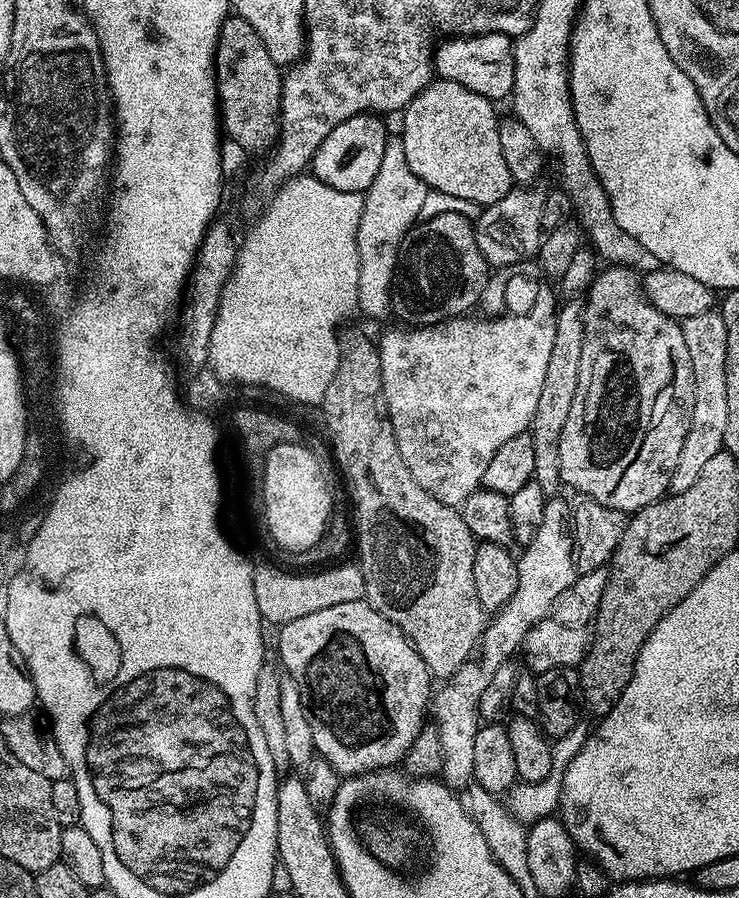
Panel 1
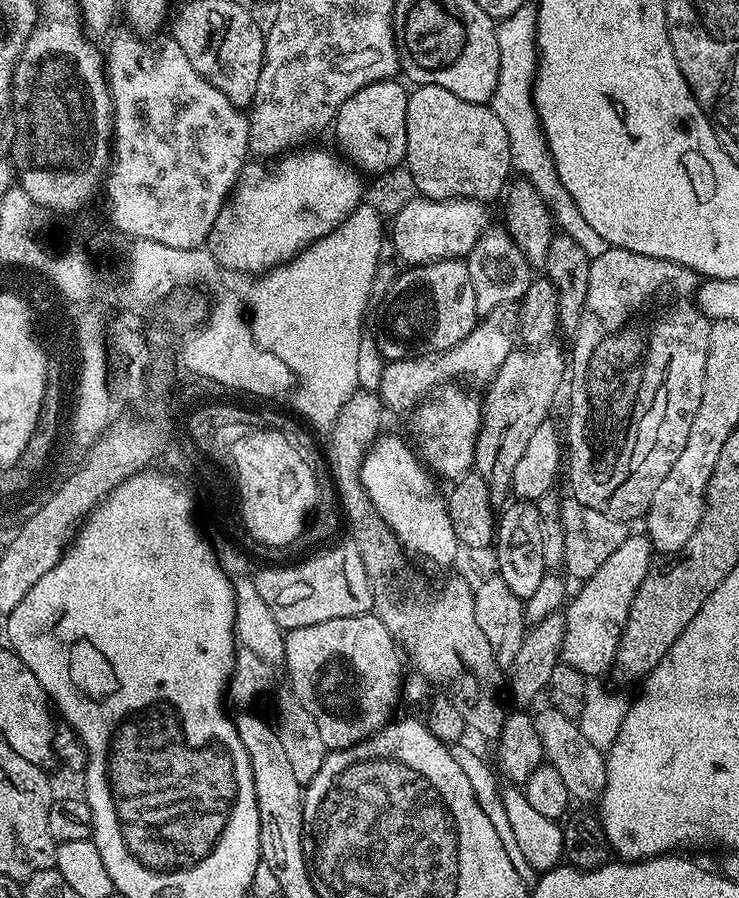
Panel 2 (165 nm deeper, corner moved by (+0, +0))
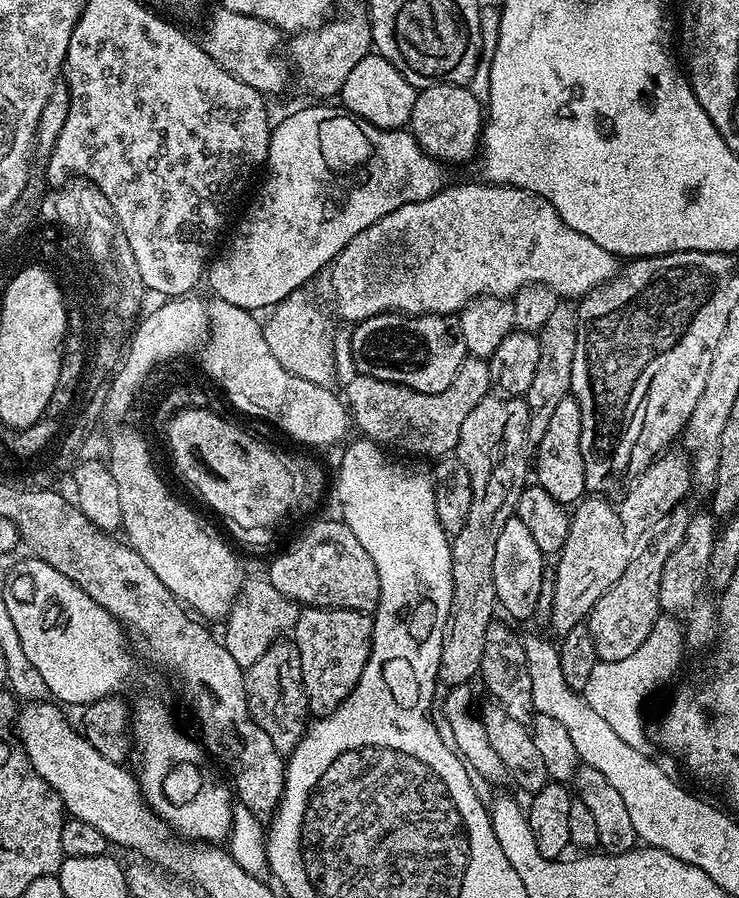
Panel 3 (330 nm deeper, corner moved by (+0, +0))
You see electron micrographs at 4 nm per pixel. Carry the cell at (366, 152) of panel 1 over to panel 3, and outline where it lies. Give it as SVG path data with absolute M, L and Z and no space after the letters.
M370 54L362 58L362 62L358 62L350 74L346 74L338 100L353 116L359 116L376 128L400 130L411 121L417 91L413 84L402 78L400 71L389 60L379 54Z

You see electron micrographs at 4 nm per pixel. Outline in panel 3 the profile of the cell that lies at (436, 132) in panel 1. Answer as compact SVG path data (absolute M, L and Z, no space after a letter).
M431 84L429 88L417 91L410 121L410 131L420 144L420 149L441 165L464 164L472 155L475 157L481 147L485 119L485 109L478 98L474 98L474 94L467 86L462 84Z

